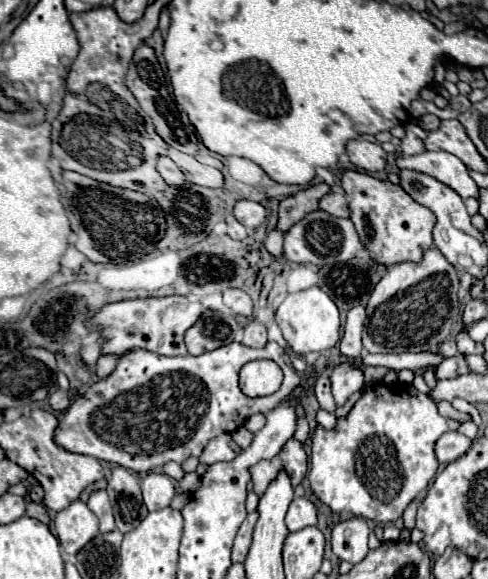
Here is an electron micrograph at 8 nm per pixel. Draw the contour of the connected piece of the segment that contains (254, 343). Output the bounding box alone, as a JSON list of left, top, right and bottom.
[243,321,267,347]

